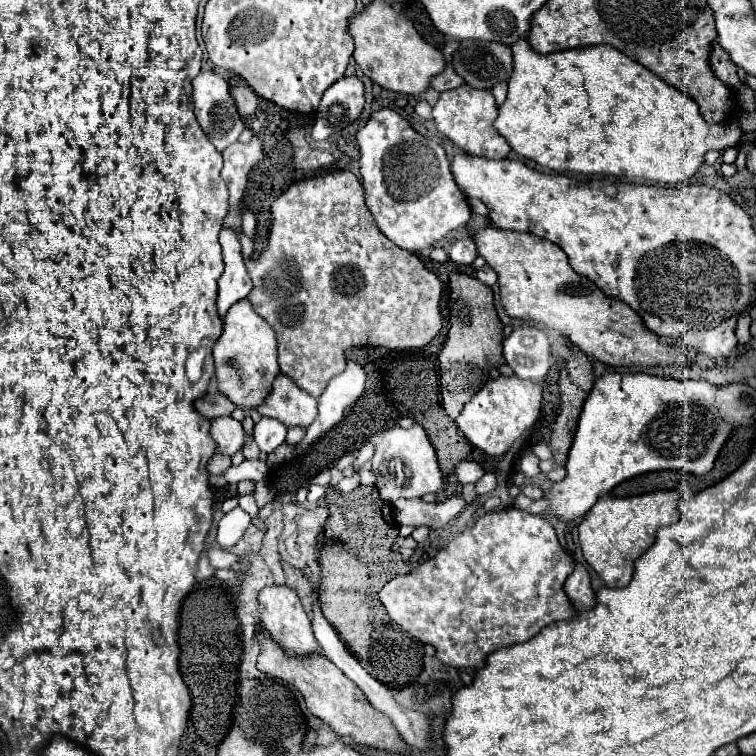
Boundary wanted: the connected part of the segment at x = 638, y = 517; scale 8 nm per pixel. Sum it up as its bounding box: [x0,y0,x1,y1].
[579,490,677,588]

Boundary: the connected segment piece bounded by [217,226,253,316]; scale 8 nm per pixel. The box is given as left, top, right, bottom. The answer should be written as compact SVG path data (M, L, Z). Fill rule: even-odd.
M241 226L237 228L223 228L219 234L219 242L223 246L225 258L225 272L219 280L219 296L217 296L217 312L225 316L225 312L239 302L241 298L249 296L253 290L251 278L247 274L243 256L241 256L241 242L239 242Z

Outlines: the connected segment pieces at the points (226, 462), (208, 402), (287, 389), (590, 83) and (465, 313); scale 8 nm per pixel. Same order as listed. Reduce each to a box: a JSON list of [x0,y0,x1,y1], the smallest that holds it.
[[209,454,231,474],[197,394,237,420],[255,374,317,426],[493,40,743,185],[439,274,505,420]]

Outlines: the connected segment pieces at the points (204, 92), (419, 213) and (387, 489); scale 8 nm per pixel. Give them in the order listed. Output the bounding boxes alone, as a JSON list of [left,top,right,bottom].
[[193,72,245,152],[357,108,471,254],[370,424,443,502]]

